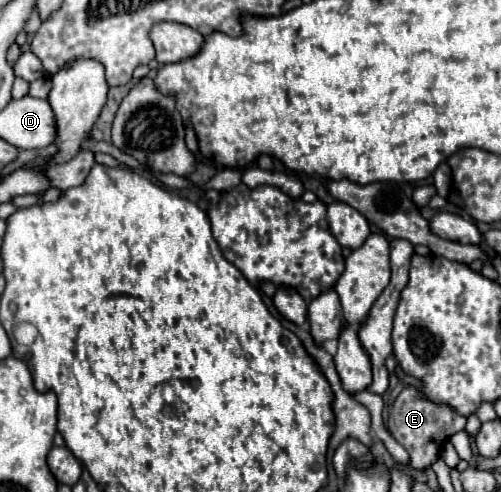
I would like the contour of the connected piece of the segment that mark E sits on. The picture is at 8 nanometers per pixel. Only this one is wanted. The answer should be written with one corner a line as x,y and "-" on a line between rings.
403,389
397,403
399,405
391,407
391,413
387,419
387,429
395,437
395,441
407,449
413,469
427,471
431,467
431,463
435,463
435,459
439,459
439,453
441,453
443,445
449,441
449,437
453,433
465,429
465,417
461,417
457,413
453,415
453,411
447,405
437,405
427,399
421,399
419,389

